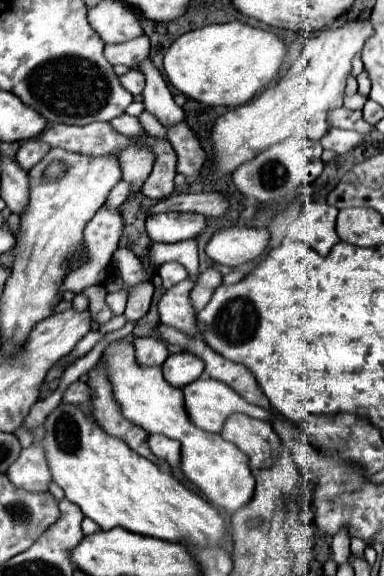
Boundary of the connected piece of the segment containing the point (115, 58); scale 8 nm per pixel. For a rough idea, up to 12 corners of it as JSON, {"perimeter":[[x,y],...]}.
{"perimeter":[[148,36],[106,46],[112,66],[138,68],[150,56]]}

